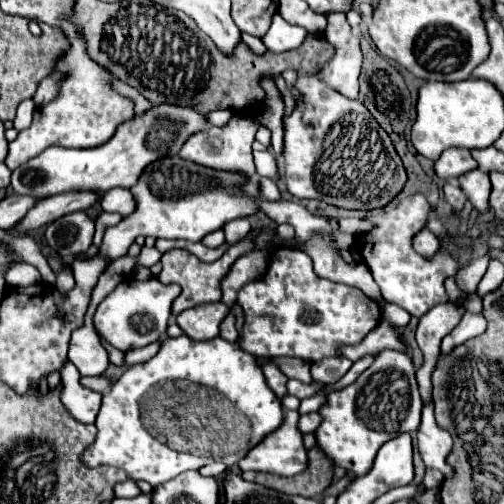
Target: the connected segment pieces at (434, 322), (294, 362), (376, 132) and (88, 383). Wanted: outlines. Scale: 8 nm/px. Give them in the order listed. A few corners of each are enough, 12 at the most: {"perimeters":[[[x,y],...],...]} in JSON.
{"perimeters":[[[440,303],[420,317],[416,341],[424,365],[416,371],[422,399],[440,341],[460,323],[462,307]],[[291,357],[272,361],[289,379],[313,381],[310,362]],[[298,73],[288,191],[386,207],[408,181],[360,101]],[[82,377],[80,383],[94,391],[108,391],[112,385],[102,377]]]}

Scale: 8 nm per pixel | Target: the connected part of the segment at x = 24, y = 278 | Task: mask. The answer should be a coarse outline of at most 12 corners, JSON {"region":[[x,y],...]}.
{"region":[[16,261],[4,269],[6,285],[28,287],[40,281],[34,265]]}

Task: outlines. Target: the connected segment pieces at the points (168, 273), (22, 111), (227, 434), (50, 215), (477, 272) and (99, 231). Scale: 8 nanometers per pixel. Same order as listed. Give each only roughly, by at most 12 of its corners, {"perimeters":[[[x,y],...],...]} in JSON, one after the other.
{"perimeters":[[[238,241],[218,261],[198,261],[186,249],[162,255],[162,283],[182,293],[172,315],[220,301],[220,279],[236,257],[254,249]],[[33,99],[22,101],[13,123],[30,126],[36,105]],[[168,337],[82,455],[156,487],[282,419],[256,357]],[[64,193],[38,201],[14,233],[26,235],[54,219],[84,211],[96,193]],[[490,254],[460,268],[457,286],[465,293],[475,293],[487,270]],[[102,211],[95,219],[93,244],[100,245],[104,229],[116,225],[118,213]]]}

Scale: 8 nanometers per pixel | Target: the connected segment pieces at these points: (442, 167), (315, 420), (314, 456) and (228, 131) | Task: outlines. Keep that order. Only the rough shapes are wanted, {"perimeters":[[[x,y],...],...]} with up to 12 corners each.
{"perimeters":[[[446,149],[434,171],[440,179],[454,179],[478,163],[466,149]],[[318,413],[300,415],[300,433],[314,433],[320,425]],[[318,447],[294,477],[246,471],[242,477],[288,495],[318,499],[332,461]],[[236,113],[188,137],[178,157],[208,169],[256,173],[260,123]]]}

